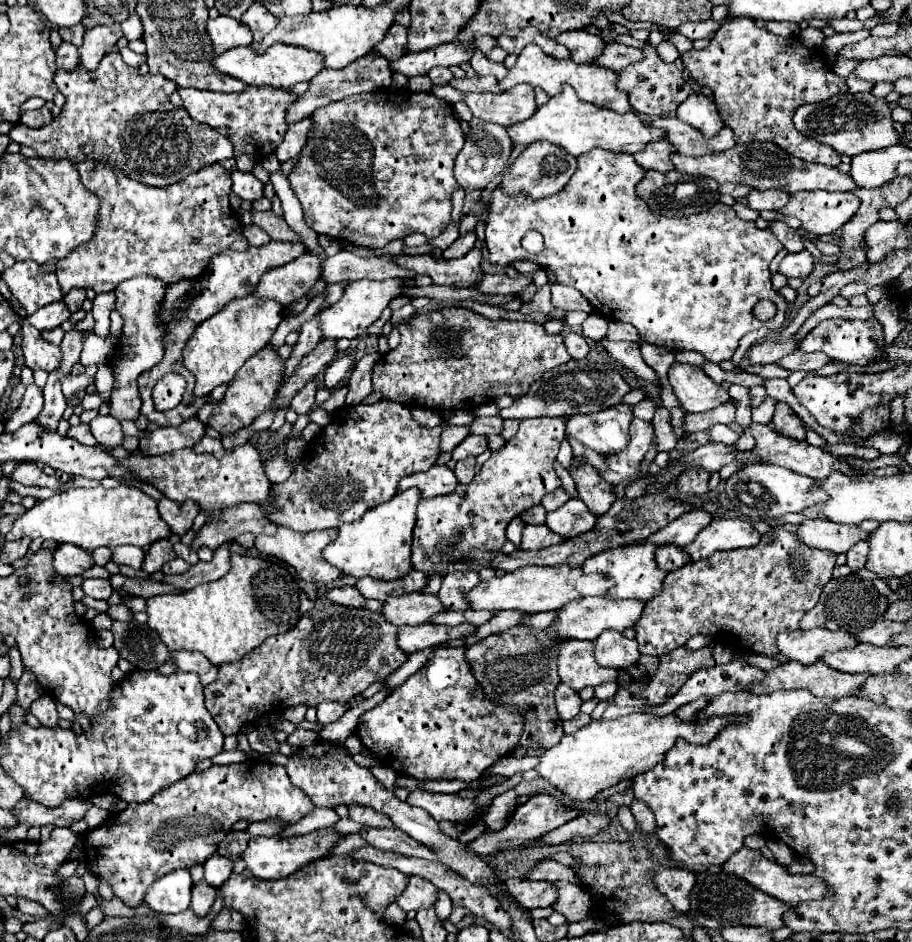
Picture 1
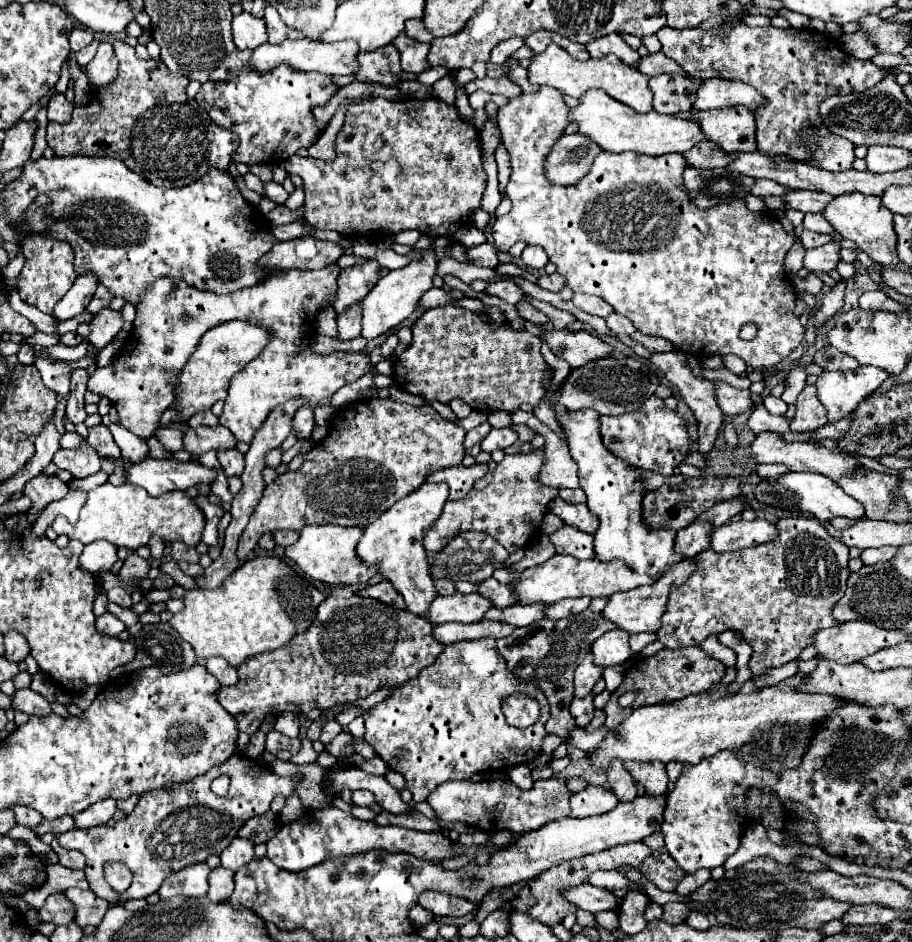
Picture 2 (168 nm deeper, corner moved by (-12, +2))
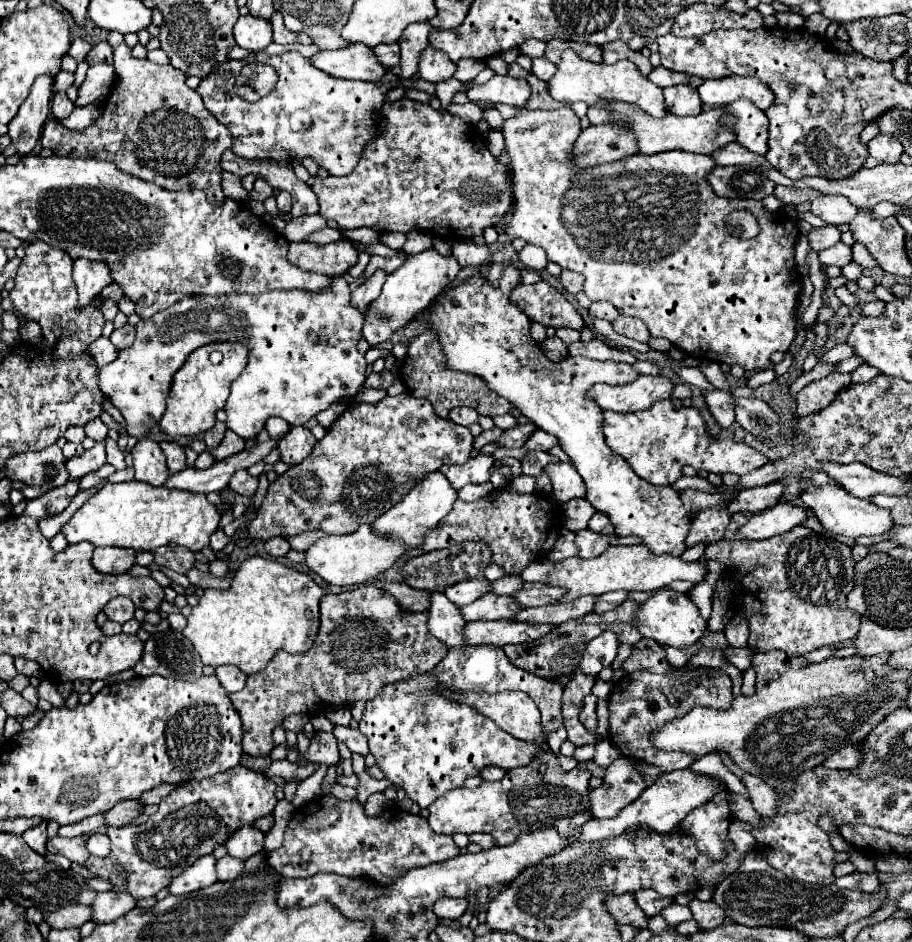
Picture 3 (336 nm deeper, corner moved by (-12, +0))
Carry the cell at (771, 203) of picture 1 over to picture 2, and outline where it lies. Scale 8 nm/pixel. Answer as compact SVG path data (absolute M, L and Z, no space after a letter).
M789 190L787 194L783 194L783 200L789 208L801 212L823 212L823 208L833 200L833 196L811 190Z

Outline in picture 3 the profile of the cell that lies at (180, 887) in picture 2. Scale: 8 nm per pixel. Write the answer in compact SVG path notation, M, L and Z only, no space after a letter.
M201 856L201 860L195 860L189 868L185 868L185 872L181 872L181 876L173 878L173 884L169 886L171 894L189 894L201 888L207 888L211 884L217 882L217 874L215 874L215 856Z

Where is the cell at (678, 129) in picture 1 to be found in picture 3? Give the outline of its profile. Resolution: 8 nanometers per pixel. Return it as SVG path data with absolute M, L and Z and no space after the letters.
M745 98L735 100L733 104L725 106L725 110L729 112L725 116L725 124L733 126L737 134L737 142L755 154L765 154L769 150L767 144L769 120L765 112Z

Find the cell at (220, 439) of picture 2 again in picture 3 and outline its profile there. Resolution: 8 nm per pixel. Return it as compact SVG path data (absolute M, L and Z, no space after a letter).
M227 430L225 440L223 440L215 450L211 450L211 456L213 456L215 460L223 460L223 458L233 456L233 454L237 454L237 452L241 452L241 450L245 450L245 440L243 440L241 436L237 436L235 432Z

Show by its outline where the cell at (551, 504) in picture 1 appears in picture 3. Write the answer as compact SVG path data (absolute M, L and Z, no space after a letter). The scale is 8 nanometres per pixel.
M581 498L569 500L561 508L563 508L563 526L571 532L585 530L589 518L595 514L595 508L587 500L581 500Z

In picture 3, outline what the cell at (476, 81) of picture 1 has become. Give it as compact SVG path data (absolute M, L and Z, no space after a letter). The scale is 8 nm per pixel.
M493 76L485 84L477 84L467 92L471 102L501 102L511 106L523 106L531 96L531 88L523 78Z

